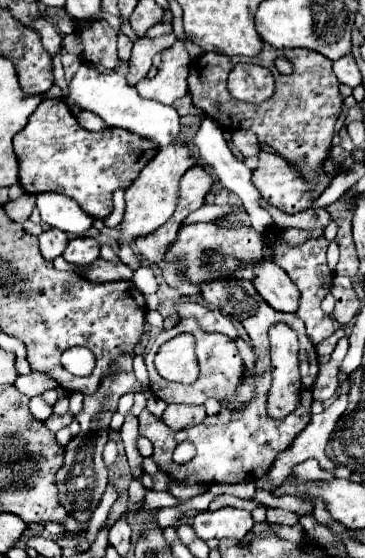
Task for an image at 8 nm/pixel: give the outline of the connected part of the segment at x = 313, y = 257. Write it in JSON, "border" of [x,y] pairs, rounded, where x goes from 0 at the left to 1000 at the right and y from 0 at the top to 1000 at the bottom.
{"border":[[[753,412],[742,419],[726,423],[726,434],[732,441],[748,448],[748,466],[753,473],[764,473],[786,491],[792,498],[808,505],[808,513],[819,516],[825,523],[825,534],[819,534],[819,552],[814,552],[814,566],[836,577],[841,584],[841,602],[858,616],[874,616],[879,609],[890,609],[896,602],[907,602],[918,595],[918,584],[912,584],[912,570],[901,563],[890,563],[879,556],[879,538],[901,527],[907,520],[907,505],[912,505],[912,487],[901,484],[896,477],[896,462],[890,462],[890,452],[896,452],[896,427],[847,427],[836,437],[819,437],[819,441],[792,441],[770,416]]]}

